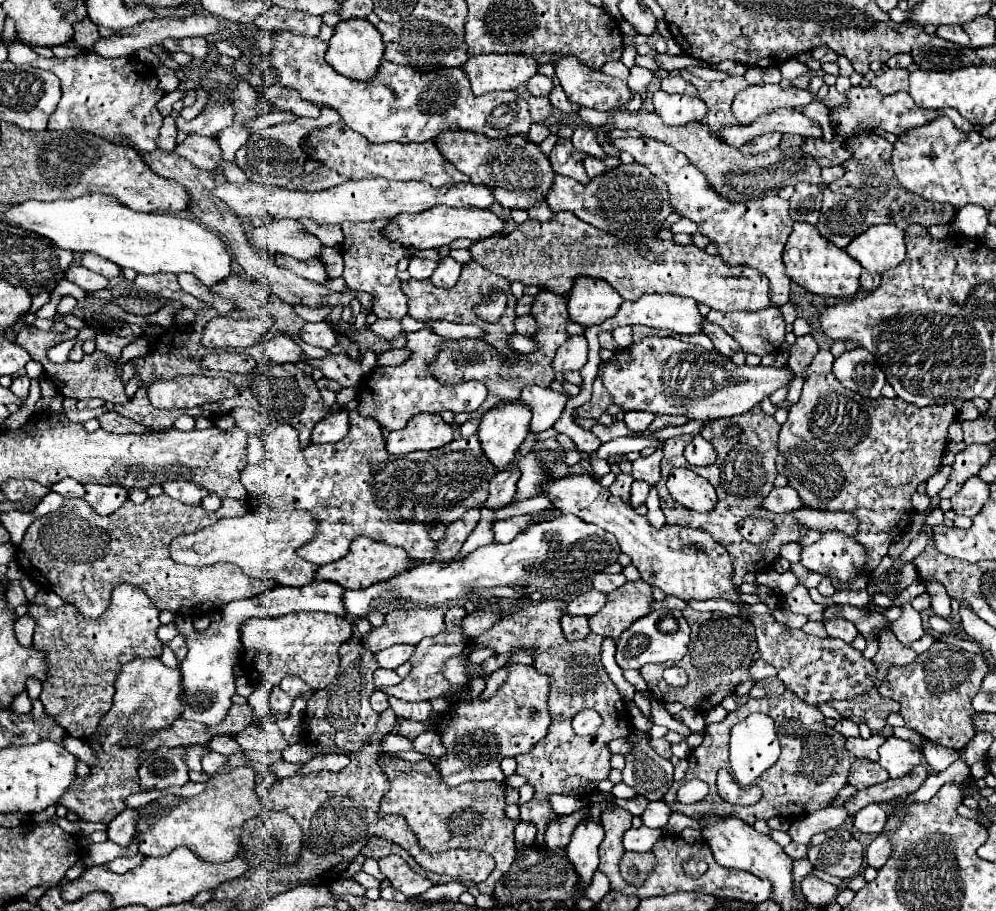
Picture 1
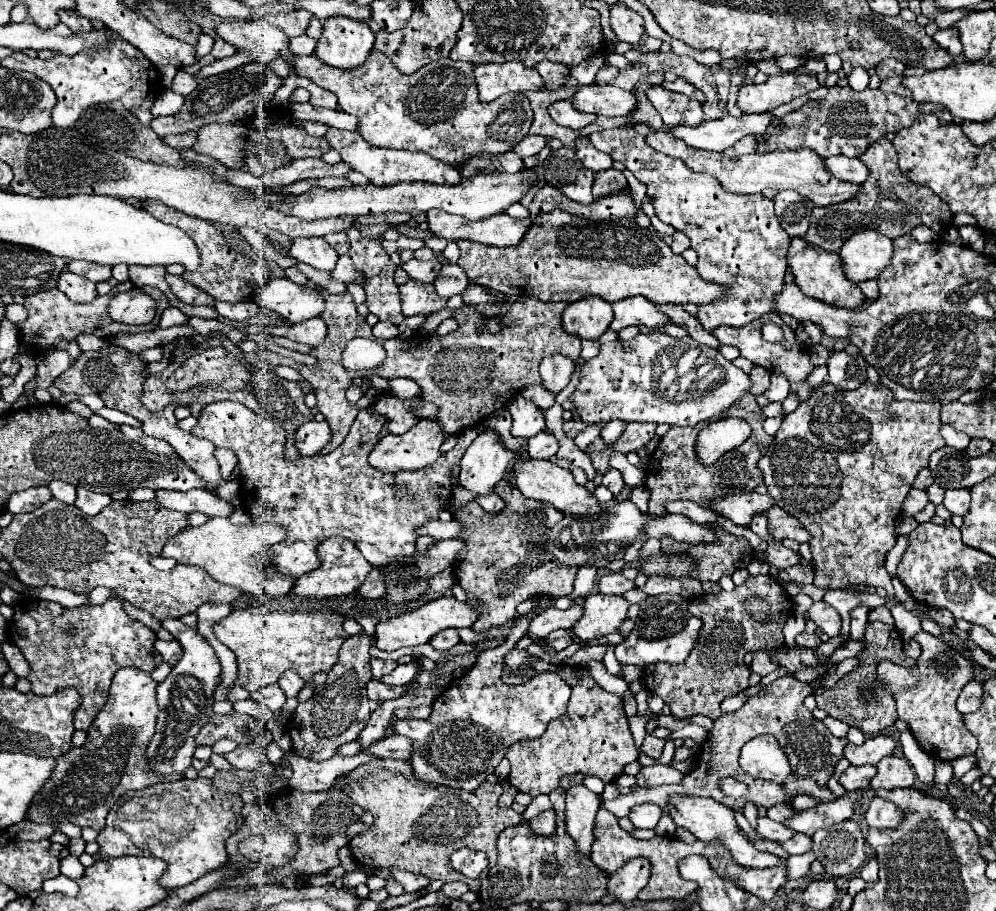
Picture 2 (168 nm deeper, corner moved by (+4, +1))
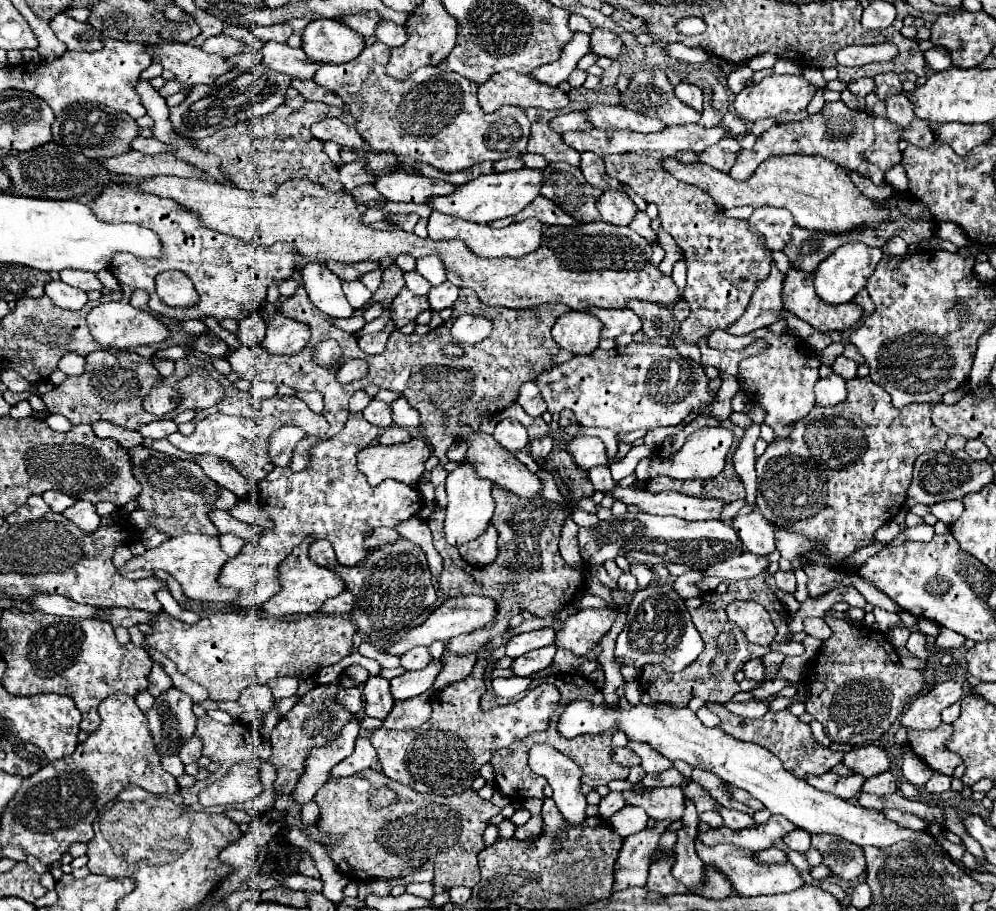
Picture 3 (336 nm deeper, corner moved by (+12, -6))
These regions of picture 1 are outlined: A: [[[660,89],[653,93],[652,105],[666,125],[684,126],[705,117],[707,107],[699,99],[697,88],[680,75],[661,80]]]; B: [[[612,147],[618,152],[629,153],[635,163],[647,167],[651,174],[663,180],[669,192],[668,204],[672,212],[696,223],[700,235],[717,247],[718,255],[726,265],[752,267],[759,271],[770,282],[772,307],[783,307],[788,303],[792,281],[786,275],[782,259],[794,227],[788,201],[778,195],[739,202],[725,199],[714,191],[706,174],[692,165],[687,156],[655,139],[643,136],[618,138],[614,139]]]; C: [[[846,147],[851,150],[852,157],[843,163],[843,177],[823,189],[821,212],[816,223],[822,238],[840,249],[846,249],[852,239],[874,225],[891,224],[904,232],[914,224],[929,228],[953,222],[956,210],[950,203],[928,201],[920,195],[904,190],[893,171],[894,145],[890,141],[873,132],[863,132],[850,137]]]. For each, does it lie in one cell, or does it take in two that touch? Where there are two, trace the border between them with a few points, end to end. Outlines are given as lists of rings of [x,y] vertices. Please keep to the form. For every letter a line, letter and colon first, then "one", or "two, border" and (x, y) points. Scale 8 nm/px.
A: two, border (661, 90), (679, 94), (697, 96)
B: one
C: one

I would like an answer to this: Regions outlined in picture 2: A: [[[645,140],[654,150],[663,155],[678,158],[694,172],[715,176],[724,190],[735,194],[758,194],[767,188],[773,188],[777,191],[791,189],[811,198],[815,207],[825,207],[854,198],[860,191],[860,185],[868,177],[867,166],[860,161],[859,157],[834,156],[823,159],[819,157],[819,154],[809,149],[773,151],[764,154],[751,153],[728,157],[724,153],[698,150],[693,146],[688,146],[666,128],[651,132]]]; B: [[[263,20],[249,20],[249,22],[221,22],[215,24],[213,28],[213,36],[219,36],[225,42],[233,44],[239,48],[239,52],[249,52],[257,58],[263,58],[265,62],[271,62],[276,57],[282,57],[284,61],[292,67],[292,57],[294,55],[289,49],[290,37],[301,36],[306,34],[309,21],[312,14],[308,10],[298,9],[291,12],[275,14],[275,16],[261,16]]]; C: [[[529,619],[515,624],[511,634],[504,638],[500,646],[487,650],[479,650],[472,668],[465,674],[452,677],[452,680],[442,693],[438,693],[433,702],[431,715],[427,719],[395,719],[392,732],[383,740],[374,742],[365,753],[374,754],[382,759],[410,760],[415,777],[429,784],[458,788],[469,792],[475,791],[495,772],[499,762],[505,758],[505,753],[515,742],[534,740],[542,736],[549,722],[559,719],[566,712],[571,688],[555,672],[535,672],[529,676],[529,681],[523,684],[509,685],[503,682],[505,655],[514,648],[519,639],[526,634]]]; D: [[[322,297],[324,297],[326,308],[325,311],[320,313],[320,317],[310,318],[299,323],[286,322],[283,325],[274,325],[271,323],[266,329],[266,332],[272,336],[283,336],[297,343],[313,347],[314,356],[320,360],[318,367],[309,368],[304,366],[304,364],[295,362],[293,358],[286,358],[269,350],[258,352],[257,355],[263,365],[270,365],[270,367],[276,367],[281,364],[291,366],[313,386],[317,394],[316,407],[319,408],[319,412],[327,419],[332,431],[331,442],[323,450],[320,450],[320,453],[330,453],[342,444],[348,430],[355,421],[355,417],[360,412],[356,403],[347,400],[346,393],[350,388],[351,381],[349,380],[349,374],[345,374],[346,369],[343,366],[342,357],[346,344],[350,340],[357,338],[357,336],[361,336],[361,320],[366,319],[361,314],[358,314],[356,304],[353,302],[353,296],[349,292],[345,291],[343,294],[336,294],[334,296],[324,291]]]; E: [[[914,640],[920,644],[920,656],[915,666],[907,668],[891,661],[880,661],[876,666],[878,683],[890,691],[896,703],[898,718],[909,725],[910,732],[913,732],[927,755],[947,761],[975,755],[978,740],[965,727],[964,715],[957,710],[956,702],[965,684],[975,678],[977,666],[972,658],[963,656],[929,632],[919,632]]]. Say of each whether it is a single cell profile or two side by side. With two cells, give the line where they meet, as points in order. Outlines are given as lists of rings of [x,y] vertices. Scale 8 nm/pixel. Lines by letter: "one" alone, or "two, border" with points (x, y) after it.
A: two, border (824, 159), (823, 167), (835, 177), (859, 185)
B: two, border (263, 21), (278, 27), (289, 37)
C: two, border (392, 732), (405, 735), (412, 742), (411, 760)
D: two, border (320, 316), (325, 323), (326, 334), (313, 347)
E: one

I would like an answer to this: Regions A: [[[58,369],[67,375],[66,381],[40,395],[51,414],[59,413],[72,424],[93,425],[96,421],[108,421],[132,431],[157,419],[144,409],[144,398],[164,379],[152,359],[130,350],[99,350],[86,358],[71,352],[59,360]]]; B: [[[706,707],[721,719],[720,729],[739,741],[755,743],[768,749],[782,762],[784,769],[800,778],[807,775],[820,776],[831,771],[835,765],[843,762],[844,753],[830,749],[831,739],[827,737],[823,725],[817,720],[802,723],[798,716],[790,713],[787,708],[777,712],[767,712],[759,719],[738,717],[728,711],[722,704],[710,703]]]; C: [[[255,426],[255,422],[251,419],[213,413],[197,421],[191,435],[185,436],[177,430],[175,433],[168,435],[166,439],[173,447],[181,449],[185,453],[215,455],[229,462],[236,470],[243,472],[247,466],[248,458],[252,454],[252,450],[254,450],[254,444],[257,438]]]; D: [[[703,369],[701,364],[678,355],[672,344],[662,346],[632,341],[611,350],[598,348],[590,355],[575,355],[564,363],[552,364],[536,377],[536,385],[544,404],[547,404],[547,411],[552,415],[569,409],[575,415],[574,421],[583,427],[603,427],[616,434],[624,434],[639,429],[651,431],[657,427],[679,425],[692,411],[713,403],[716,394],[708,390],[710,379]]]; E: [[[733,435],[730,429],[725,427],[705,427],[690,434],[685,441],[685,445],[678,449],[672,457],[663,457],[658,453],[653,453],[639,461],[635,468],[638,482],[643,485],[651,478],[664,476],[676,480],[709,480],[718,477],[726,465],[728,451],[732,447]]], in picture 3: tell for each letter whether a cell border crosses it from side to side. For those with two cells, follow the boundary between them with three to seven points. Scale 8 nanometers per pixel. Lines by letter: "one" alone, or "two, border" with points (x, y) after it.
A: two, border (86, 358), (83, 372), (67, 376)
B: two, border (808, 723), (814, 739), (828, 747)
C: one
D: one
E: one

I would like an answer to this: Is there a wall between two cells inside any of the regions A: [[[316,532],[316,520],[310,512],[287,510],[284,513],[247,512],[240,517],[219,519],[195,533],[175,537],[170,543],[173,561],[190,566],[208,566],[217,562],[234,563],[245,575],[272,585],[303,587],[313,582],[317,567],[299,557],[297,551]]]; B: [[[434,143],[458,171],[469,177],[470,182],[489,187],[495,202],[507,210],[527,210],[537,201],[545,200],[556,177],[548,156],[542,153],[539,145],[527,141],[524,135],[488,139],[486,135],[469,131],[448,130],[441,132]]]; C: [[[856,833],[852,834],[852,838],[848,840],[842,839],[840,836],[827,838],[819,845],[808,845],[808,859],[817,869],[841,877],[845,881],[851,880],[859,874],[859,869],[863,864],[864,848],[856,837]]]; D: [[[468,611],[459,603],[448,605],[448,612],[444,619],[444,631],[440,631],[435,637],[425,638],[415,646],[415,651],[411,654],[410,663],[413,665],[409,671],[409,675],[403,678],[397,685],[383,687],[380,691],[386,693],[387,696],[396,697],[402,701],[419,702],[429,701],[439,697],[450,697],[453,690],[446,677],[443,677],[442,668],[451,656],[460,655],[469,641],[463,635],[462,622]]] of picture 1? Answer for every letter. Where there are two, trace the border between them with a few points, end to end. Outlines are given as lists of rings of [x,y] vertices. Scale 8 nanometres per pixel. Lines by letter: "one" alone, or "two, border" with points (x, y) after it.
A: one
B: one
C: one
D: one

